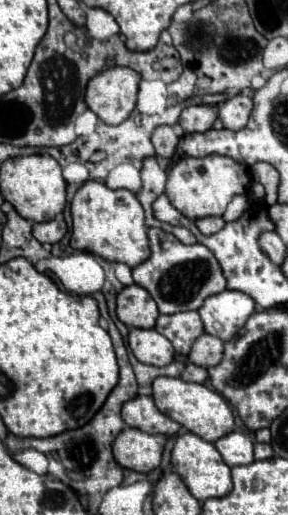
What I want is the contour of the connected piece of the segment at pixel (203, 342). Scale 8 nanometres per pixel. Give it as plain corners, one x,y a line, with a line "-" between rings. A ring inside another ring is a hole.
203,333
193,343
187,359
199,367
213,367
223,359
223,341
209,335
209,333

